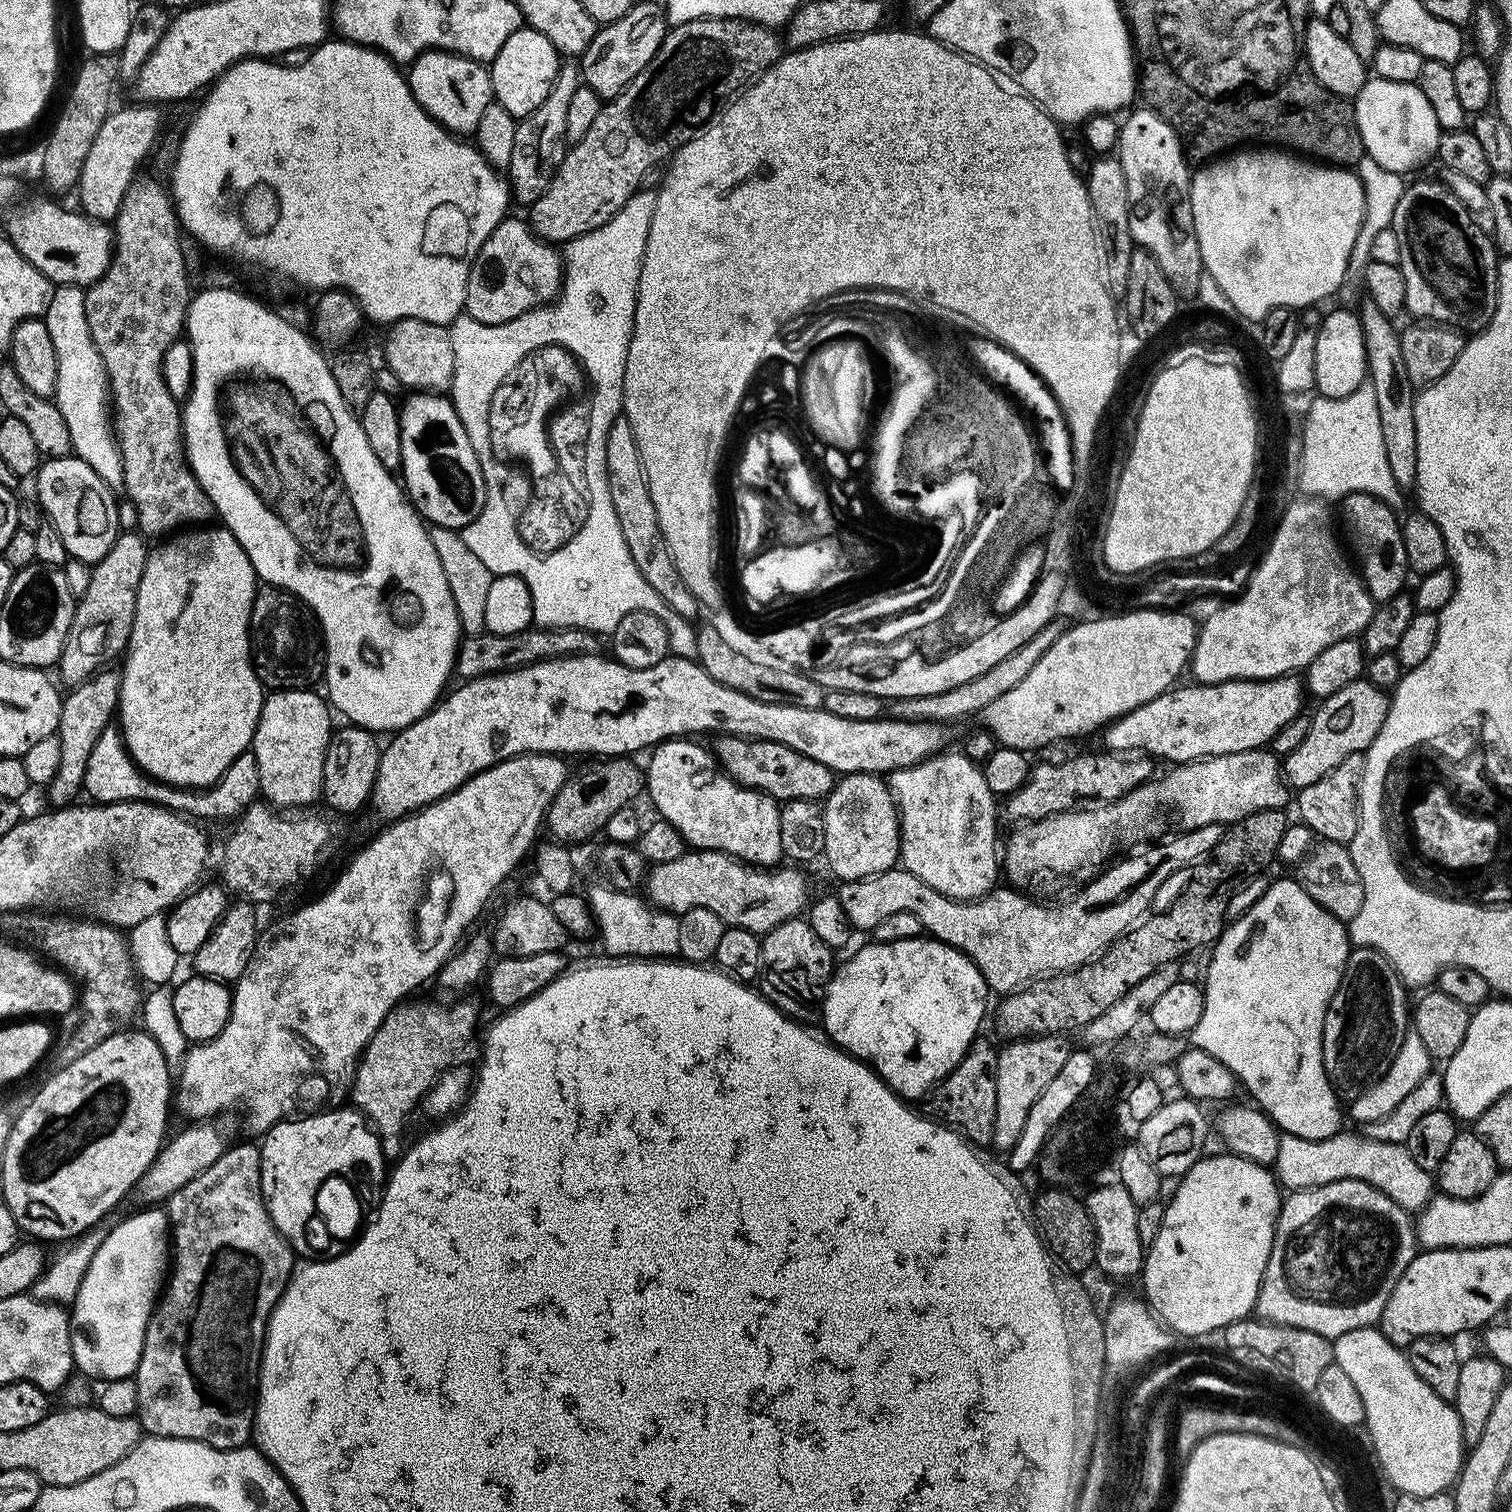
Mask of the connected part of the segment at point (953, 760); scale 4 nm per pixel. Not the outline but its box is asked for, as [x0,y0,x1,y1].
[886,750,1002,900]

